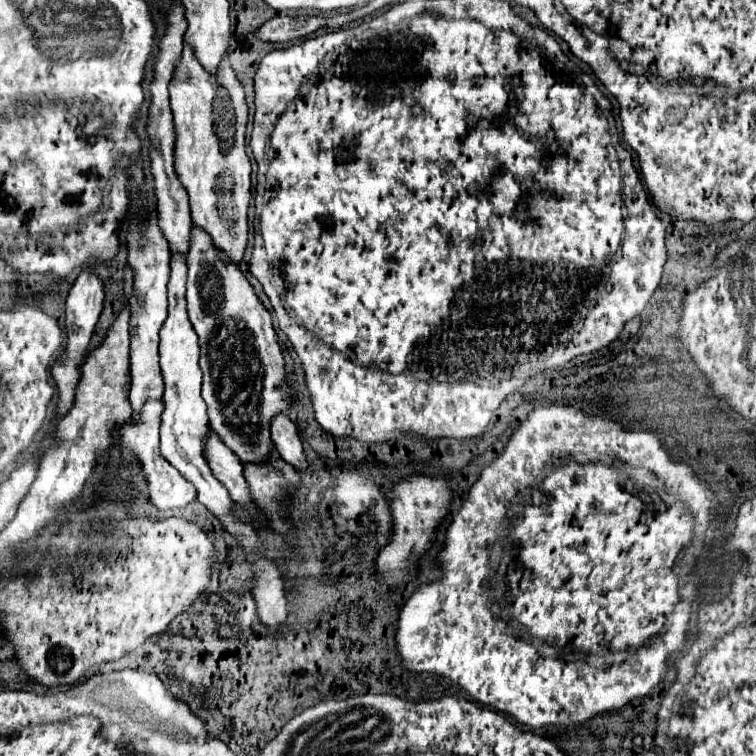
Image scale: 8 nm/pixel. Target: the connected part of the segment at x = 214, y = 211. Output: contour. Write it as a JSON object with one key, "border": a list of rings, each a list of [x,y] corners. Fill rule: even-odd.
{"border":[[[184,48],[182,62],[178,64],[168,88],[176,132],[174,172],[184,190],[188,192],[192,224],[210,234],[212,244],[228,254],[228,262],[240,264],[244,250],[248,246],[248,204],[250,204],[250,160],[244,148],[248,106],[244,100],[242,84],[236,80],[228,58],[226,64],[222,64],[222,68],[218,68],[218,72],[210,78],[210,72],[206,72],[198,64],[198,60],[194,60],[194,52],[190,52],[190,48]]]}

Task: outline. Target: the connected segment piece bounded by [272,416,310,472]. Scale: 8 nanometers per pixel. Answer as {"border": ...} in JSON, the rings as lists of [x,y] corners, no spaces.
{"border":[[[276,416],[272,424],[272,440],[278,448],[278,454],[282,460],[292,464],[298,472],[306,472],[310,462],[304,456],[302,442],[298,436],[298,430],[294,422],[290,422],[288,416]]]}

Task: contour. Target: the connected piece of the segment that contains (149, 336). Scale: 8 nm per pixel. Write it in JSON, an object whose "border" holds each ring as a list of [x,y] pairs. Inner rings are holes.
{"border":[[[156,212],[148,216],[148,220],[136,220],[128,230],[128,264],[132,268],[134,278],[134,294],[130,296],[130,402],[134,414],[142,408],[144,400],[158,398],[162,400],[162,374],[158,364],[158,332],[168,316],[168,296],[166,284],[170,278],[170,252],[166,252],[166,240],[162,240],[162,232],[158,232],[158,224],[154,220]]]}

